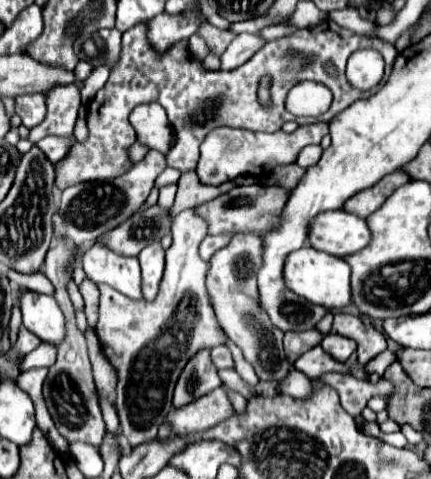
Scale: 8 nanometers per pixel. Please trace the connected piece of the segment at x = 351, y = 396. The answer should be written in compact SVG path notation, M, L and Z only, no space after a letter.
M325 373L319 377L319 381L331 385L339 393L341 405L353 417L361 413L361 409L367 405L371 397L379 395L389 399L395 391L395 385L385 377L381 377L379 383L371 383L369 379L359 379L353 373Z

